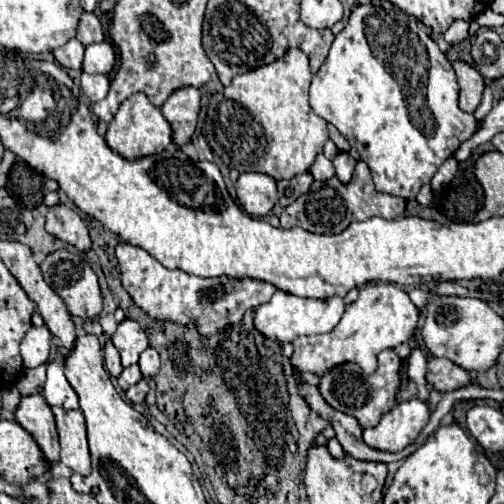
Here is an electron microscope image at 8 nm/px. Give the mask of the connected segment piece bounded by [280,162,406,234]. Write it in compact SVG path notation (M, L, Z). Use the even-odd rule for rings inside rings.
M358 162L354 176L348 184L342 184L336 176L330 180L324 180L324 182L314 180L312 190L308 190L308 194L302 194L300 198L296 198L296 202L292 202L290 206L284 208L284 212L280 216L280 226L282 228L300 226L314 234L340 234L356 218L368 220L372 216L380 216L386 220L394 220L394 218L404 216L404 210L406 210L406 200L376 192L368 166L364 162Z

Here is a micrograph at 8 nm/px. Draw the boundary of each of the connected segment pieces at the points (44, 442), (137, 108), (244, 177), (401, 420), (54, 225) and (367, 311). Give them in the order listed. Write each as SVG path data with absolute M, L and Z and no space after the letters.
M42 394L22 396L14 416L16 416L16 422L36 438L44 456L52 464L56 464L58 452L60 452L58 432L56 432L54 414L52 414L50 406L44 402L44 396Z
M144 92L132 94L130 98L126 98L120 104L120 108L118 108L114 120L108 124L108 132L106 132L106 144L128 160L162 152L170 142L172 142L172 128L170 128L168 120L162 116L160 108L156 108L148 100L148 96Z
M244 172L236 182L236 194L244 210L252 216L270 214L272 206L278 202L276 180L262 172Z
M414 398L400 402L390 412L386 412L374 428L364 430L364 442L370 448L384 452L400 452L408 446L430 418L428 404Z
M56 204L48 208L46 232L54 234L58 240L66 244L76 246L80 252L86 252L90 248L90 236L86 224L74 210L66 208L64 204Z
M372 281L360 288L356 302L346 306L346 312L338 326L328 334L300 336L294 340L294 354L290 356L294 368L302 372L314 372L322 376L330 368L356 362L364 372L376 370L376 356L386 348L396 348L402 342L410 342L418 326L418 308L404 290L392 283Z

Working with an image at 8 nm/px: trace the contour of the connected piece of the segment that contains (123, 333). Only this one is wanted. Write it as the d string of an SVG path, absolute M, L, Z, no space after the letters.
M126 318L118 324L118 330L112 336L112 342L120 352L122 366L136 364L140 354L148 348L148 338L146 338L144 330L138 326L138 322L134 322L130 318Z

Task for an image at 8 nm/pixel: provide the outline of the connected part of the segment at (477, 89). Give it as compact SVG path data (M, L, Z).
M456 60L452 62L452 66L460 84L460 108L464 112L474 112L474 108L480 104L482 94L484 94L484 78L468 62Z

